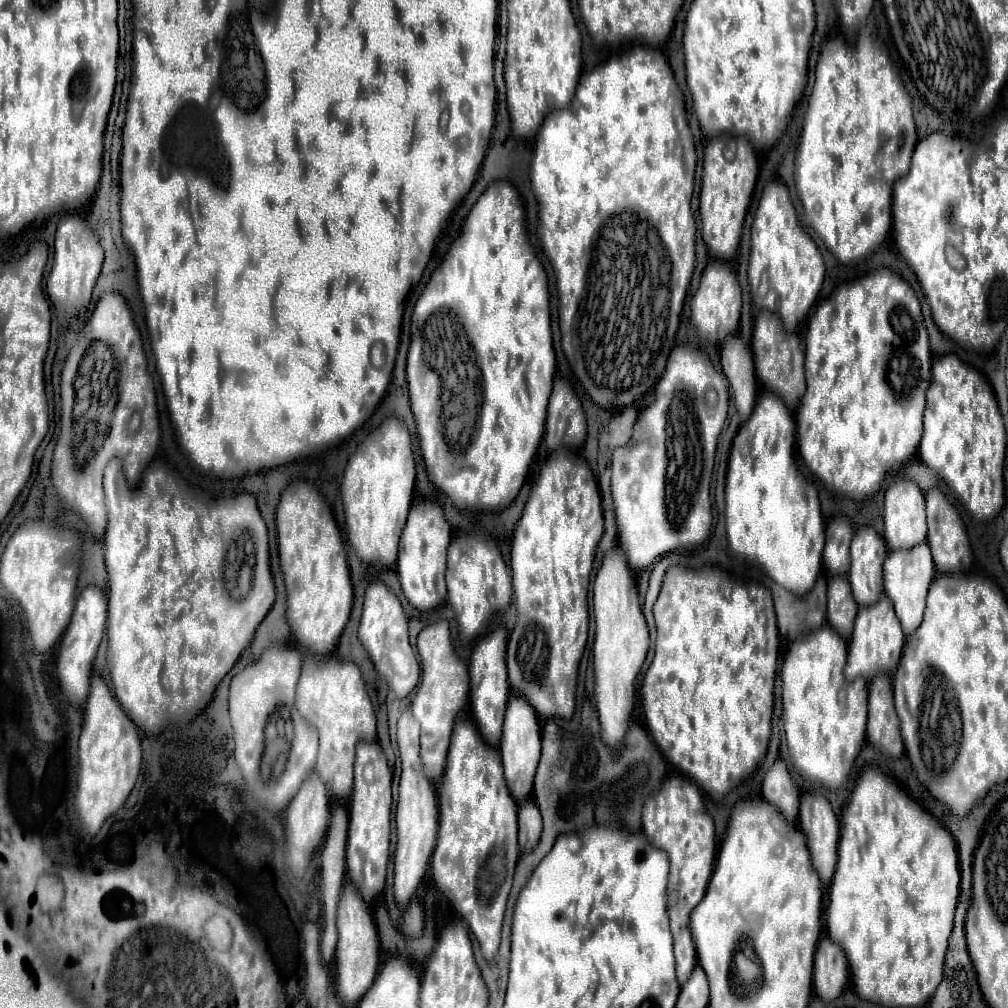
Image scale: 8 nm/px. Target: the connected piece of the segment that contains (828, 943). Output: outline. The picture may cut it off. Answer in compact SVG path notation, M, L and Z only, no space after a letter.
M823 937L815 953L813 987L823 1001L833 1001L841 995L849 981L849 967L843 949L829 937Z

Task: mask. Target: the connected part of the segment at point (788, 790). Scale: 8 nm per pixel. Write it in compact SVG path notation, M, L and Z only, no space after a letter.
M781 757L775 759L773 767L765 773L763 779L763 799L775 805L789 823L797 821L799 813L799 789L793 783L787 765Z

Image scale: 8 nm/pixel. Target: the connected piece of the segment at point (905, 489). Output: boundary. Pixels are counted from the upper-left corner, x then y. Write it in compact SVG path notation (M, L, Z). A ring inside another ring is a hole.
M897 477L885 491L885 541L889 549L909 549L927 537L925 497L913 479Z

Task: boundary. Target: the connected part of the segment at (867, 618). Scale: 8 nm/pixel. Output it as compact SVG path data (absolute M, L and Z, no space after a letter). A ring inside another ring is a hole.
M883 593L875 605L859 607L855 627L853 627L853 633L849 639L849 659L847 659L847 667L845 667L845 677L849 681L853 681L857 677L865 677L869 681L869 679L873 679L873 675L877 675L877 671L893 673L899 663L903 645L905 645L903 627L895 615L891 599Z

